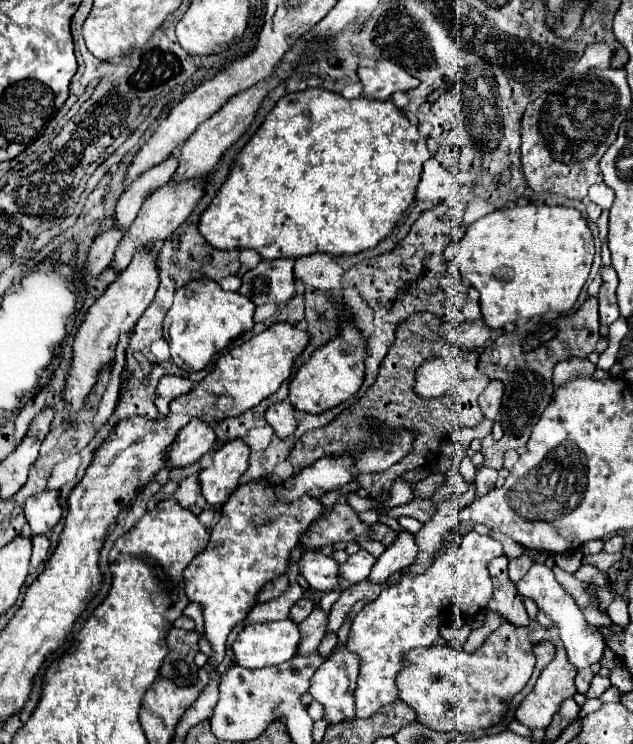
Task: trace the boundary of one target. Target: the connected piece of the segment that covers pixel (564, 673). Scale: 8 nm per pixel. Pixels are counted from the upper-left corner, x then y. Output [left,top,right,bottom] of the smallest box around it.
[516,626,576,728]

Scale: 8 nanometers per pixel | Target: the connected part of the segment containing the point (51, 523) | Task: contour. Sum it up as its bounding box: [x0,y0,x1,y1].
[24,490,62,534]

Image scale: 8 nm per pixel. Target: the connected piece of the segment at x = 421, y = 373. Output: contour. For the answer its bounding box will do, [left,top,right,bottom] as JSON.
[416,360,452,398]

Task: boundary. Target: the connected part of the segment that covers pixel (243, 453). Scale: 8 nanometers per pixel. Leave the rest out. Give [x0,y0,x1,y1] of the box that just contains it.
[200,440,250,504]

